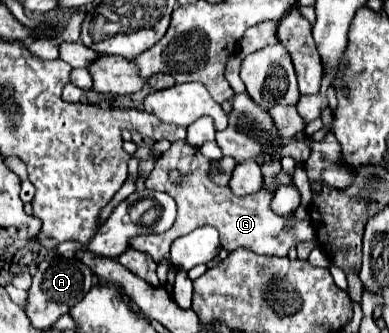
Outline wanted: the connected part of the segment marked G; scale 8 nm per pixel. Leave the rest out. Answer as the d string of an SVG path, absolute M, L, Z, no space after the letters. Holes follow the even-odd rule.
M175 141L171 145L171 149L163 153L163 157L155 163L155 169L151 171L145 185L149 189L155 189L155 191L165 191L175 199L177 219L175 219L175 225L161 235L139 235L139 237L131 239L133 249L149 253L155 261L161 261L163 257L169 259L171 243L177 237L183 237L183 235L187 235L193 229L203 227L203 225L211 225L219 231L221 247L229 253L239 249L239 247L249 247L259 255L287 257L289 249L297 247L297 243L315 239L315 231L313 231L313 225L309 221L295 221L295 227L291 231L283 229L287 217L279 217L271 211L269 201L271 201L273 193L265 191L265 187L253 195L235 197L229 187L219 187L219 185L209 181L209 177L207 177L209 169L211 169L209 159L203 157L201 151L191 147L187 141ZM173 169L177 169L181 173L179 183L173 183L169 179L169 171L173 171Z

